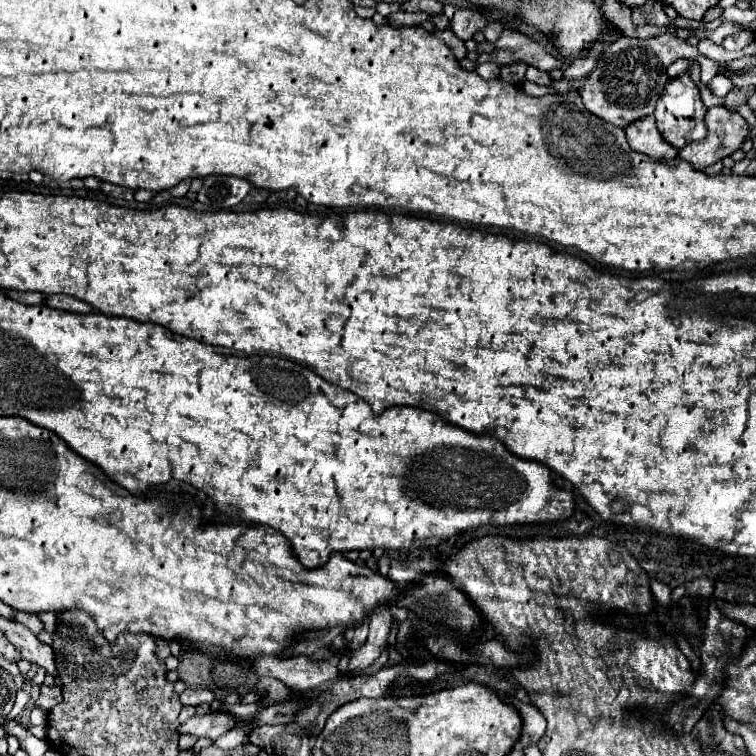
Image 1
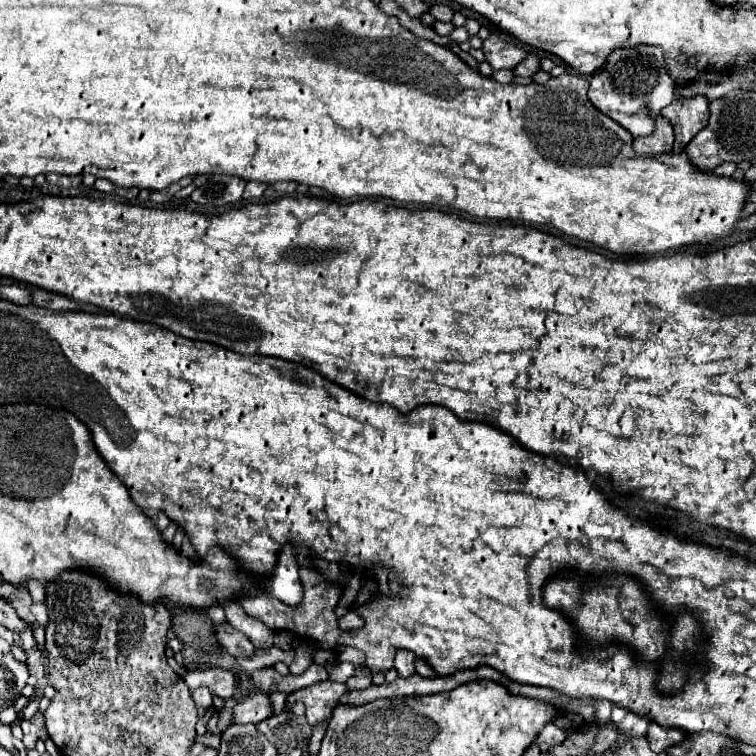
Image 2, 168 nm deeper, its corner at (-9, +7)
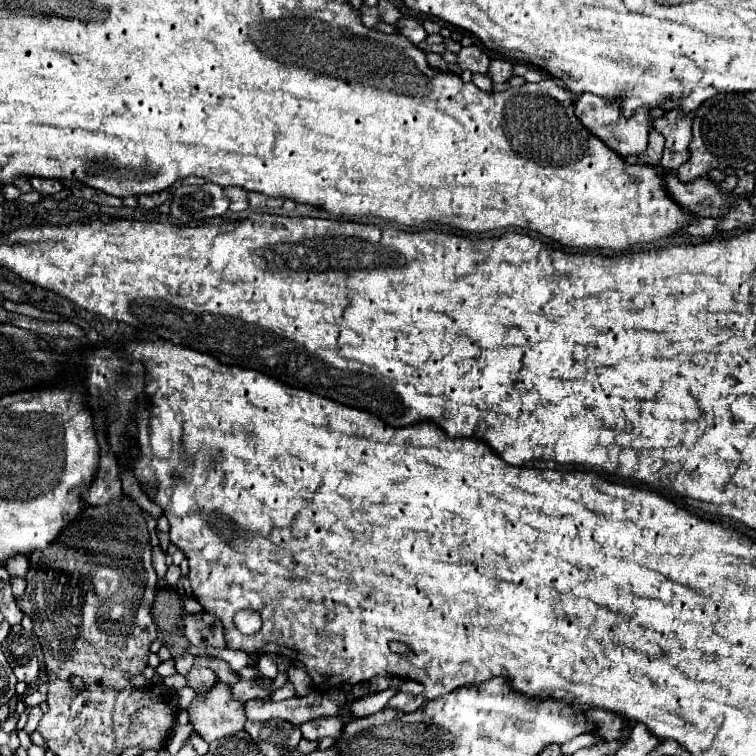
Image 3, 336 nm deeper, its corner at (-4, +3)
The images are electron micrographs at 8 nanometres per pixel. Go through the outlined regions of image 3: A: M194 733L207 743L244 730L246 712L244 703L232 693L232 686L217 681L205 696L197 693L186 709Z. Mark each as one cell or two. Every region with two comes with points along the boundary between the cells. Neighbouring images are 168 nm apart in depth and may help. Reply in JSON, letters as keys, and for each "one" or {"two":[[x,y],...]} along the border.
{"A":"one"}

